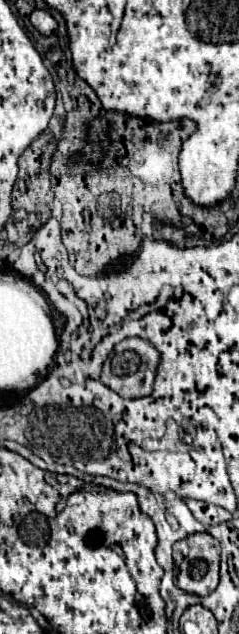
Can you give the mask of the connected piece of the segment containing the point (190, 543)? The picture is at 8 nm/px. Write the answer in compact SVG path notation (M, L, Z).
M193 534L181 542L175 542L173 550L179 550L183 556L177 586L195 596L211 594L219 584L219 542L209 534Z

